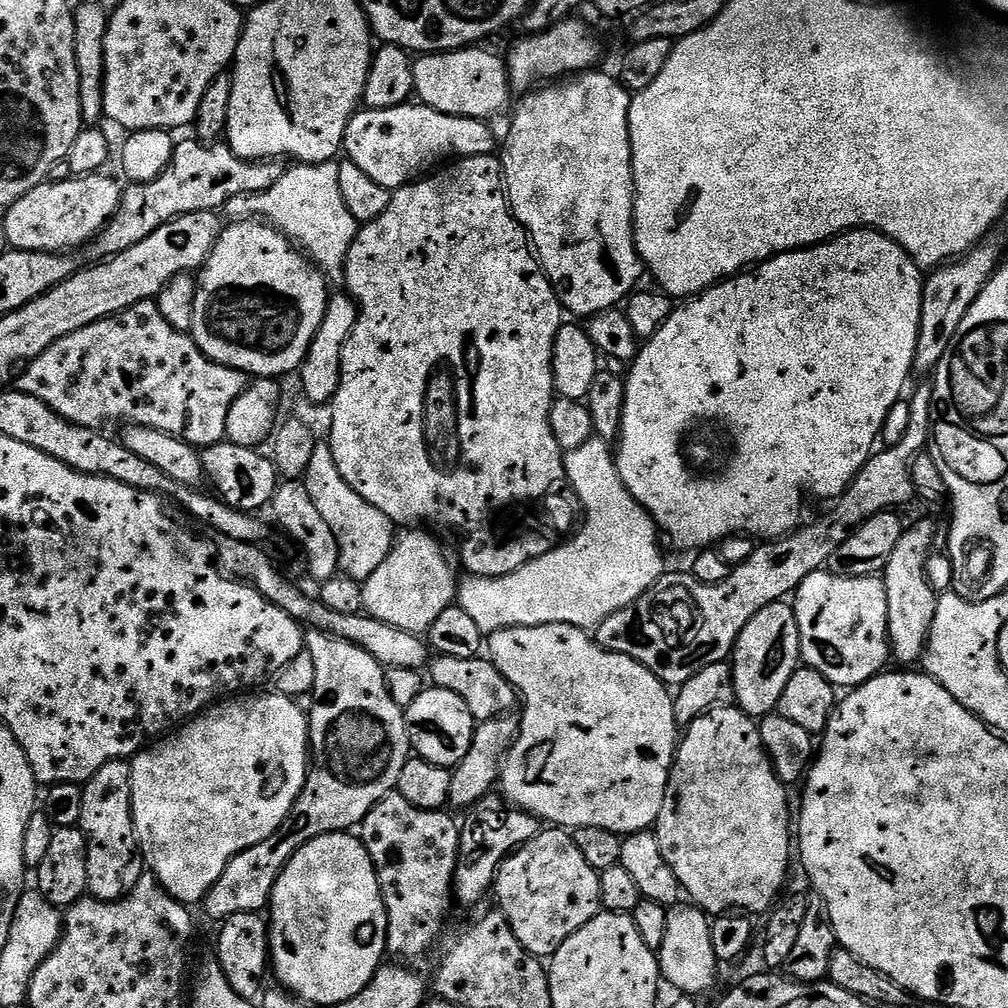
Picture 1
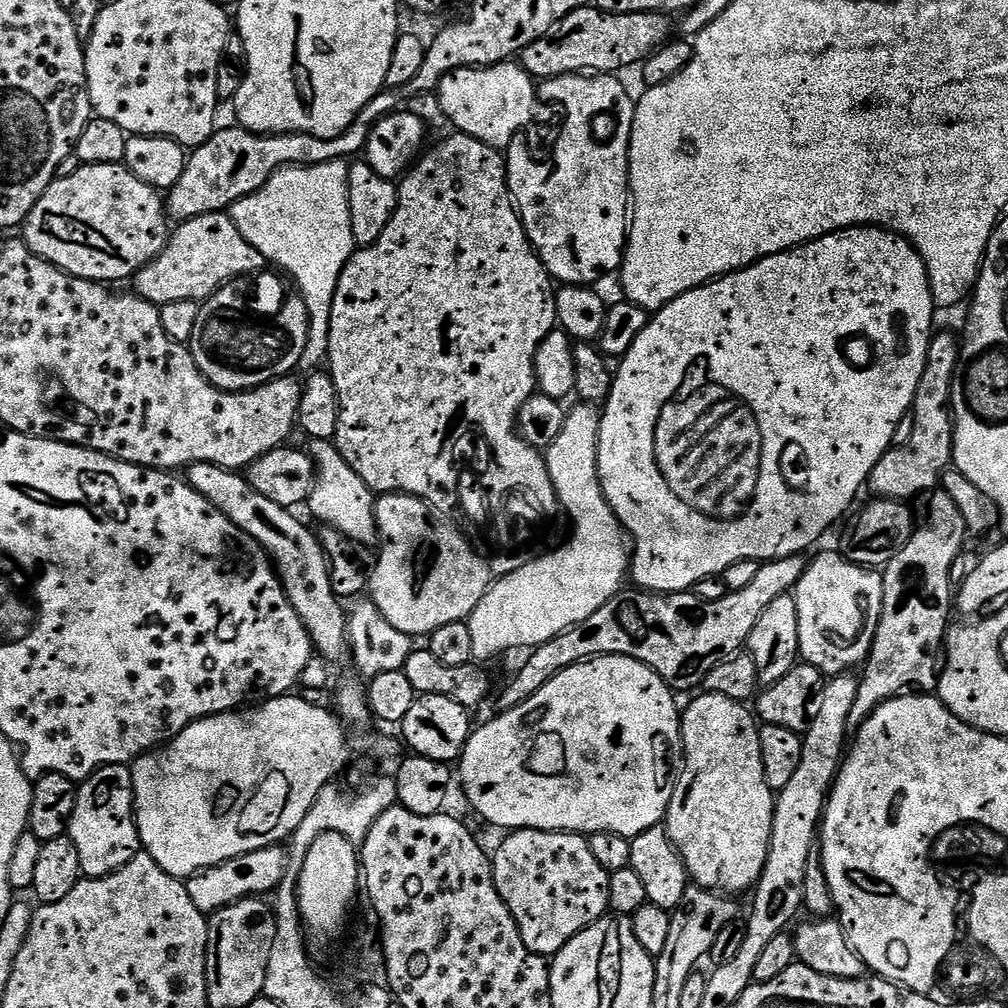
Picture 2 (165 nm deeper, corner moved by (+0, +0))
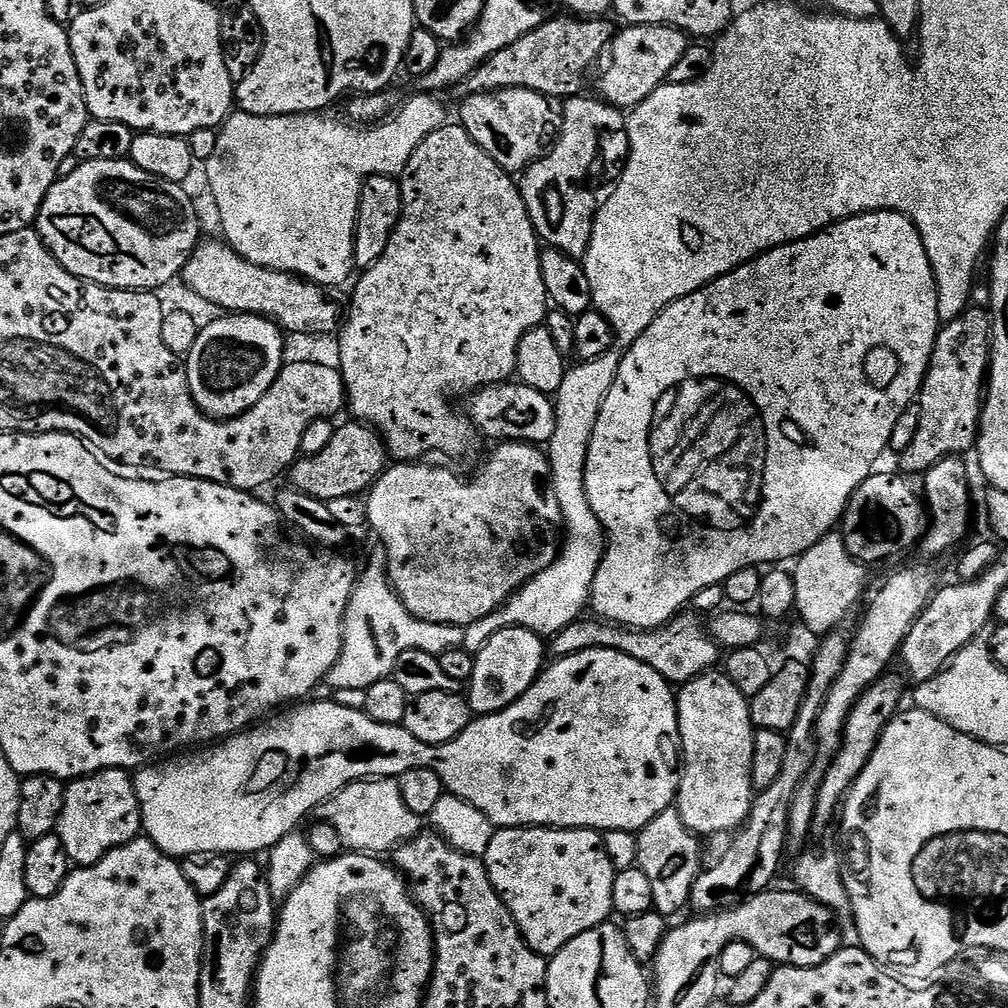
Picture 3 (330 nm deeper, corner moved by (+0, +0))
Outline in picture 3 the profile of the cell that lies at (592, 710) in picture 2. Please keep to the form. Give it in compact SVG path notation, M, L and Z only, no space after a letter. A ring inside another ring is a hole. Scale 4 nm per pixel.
M595 648L553 659L540 673L540 677L530 686L530 690L526 690L526 694L518 697L509 708L504 708L492 716L476 716L468 723L466 730L462 730L462 734L458 734L458 738L445 744L418 742L418 738L414 738L414 734L410 734L410 730L406 730L403 724L386 726L382 722L374 722L374 718L370 718L359 707L347 708L344 704L336 704L335 699L300 702L276 714L281 714L281 716L273 715L271 718L265 719L259 726L249 727L245 731L227 737L223 742L213 743L211 746L197 751L200 753L196 757L188 756L192 754L180 754L175 758L165 759L161 764L153 762L139 769L135 773L134 783L136 797L140 803L142 832L147 839L154 841L166 855L173 858L183 858L190 854L202 854L203 852L225 854L261 852L264 854L279 840L297 831L301 827L300 823L323 800L328 800L331 796L339 797L349 784L355 784L358 780L394 780L409 770L425 768L434 770L434 774L438 774L438 778L442 778L445 789L451 795L462 798L466 802L470 802L470 806L482 810L482 814L486 814L486 818L490 818L490 822L496 828L595 828L601 834L610 830L639 833L640 829L645 828L651 820L658 818L658 814L673 807L676 793L680 790L682 749L676 698L677 693L674 691L673 685L669 684L666 678L662 678L662 674L658 674L658 670L654 670L654 666L646 666L646 662L638 662L638 658L630 658L630 654L622 654L613 648Z

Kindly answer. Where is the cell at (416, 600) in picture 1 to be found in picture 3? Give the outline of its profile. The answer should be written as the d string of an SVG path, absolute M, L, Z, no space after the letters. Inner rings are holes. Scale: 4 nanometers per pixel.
M504 442L500 448L484 464L480 476L476 476L467 484L456 472L448 468L431 468L428 462L396 462L381 474L375 484L367 493L368 499L368 524L376 531L376 536L381 540L382 551L387 556L387 574L391 588L396 596L405 604L406 610L416 619L428 623L453 624L467 626L476 624L486 618L491 612L496 612L507 604L529 580L535 579L540 572L546 570L556 561L558 549L561 547L561 537L556 537L556 532L548 524L543 524L532 512L559 513L558 498L552 488L552 465L549 464L547 455L535 444L517 444Z

